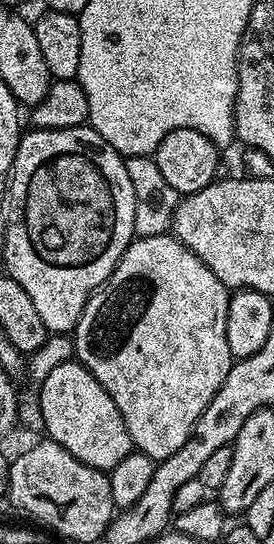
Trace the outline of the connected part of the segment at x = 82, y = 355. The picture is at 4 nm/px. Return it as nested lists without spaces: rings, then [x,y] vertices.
[[[174,235],[141,237],[132,239],[130,246],[121,254],[113,274],[91,295],[77,322],[73,333],[74,355],[79,363],[89,369],[93,378],[97,378],[97,382],[101,382],[101,386],[105,386],[109,398],[113,398],[113,402],[117,402],[117,410],[121,410],[121,418],[125,418],[125,426],[129,430],[132,445],[153,461],[158,462],[169,458],[169,454],[177,454],[177,450],[181,450],[181,446],[185,446],[185,438],[189,438],[197,418],[201,418],[205,406],[209,406],[209,402],[213,402],[213,394],[217,394],[217,390],[221,390],[221,382],[225,382],[225,374],[229,374],[233,357],[229,350],[229,338],[225,338],[225,322],[229,314],[230,301],[229,289],[219,281],[217,274],[213,274],[213,270],[209,270],[209,266],[205,266],[201,262],[201,258],[197,258],[197,254],[189,251],[180,240],[175,239]]]

